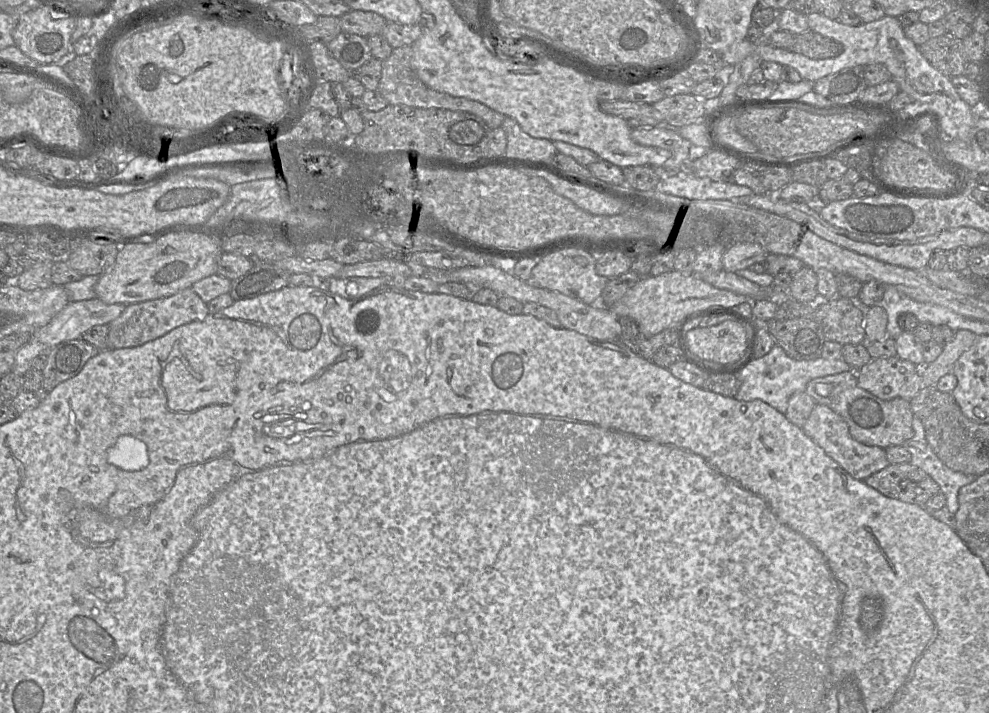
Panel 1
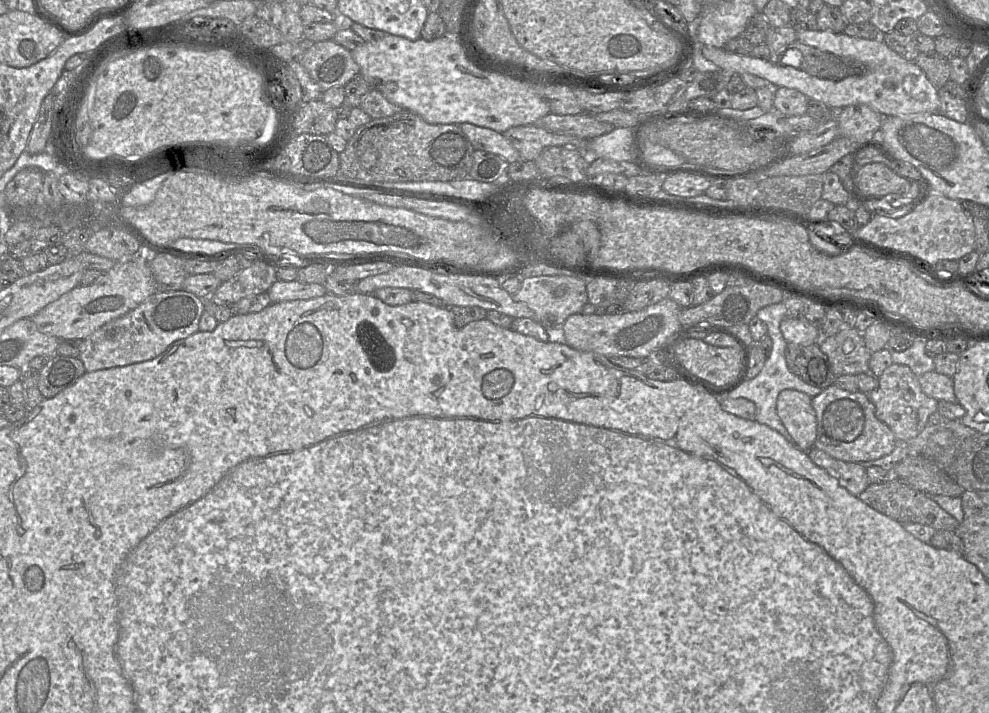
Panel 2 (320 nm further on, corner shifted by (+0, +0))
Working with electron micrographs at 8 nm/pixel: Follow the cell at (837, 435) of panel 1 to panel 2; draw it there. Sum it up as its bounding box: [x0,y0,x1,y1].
[806,447,870,496]

